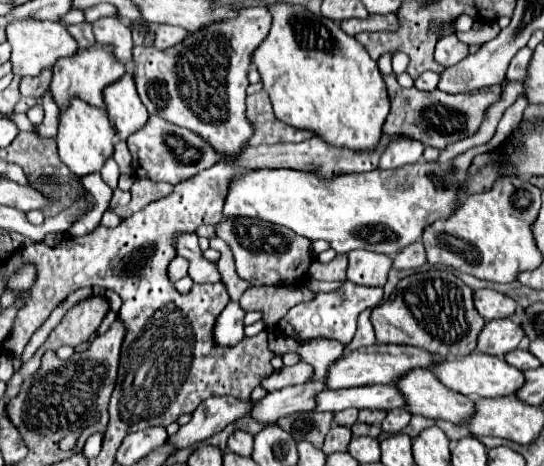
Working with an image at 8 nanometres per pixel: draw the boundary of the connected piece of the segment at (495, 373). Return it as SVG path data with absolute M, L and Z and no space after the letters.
M473 351L467 357L461 359L445 359L439 361L431 367L433 375L449 389L467 395L469 399L479 399L479 397L507 397L513 395L523 383L523 373L519 369L513 369L511 365L507 365L505 361L501 361L499 357L489 357L485 353L477 353Z

